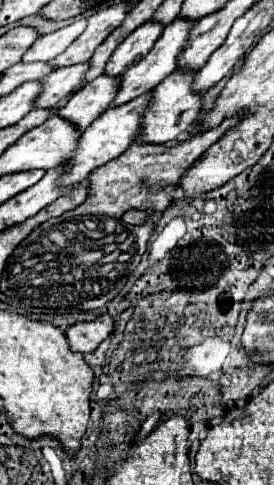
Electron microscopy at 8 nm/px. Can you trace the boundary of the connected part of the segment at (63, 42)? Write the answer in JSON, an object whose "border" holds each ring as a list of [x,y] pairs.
{"border":[[[77,19],[75,23],[55,31],[55,33],[49,33],[49,35],[43,35],[39,37],[23,55],[23,63],[33,63],[33,61],[51,61],[55,59],[59,53],[63,53],[87,27],[87,21],[85,19]]]}

